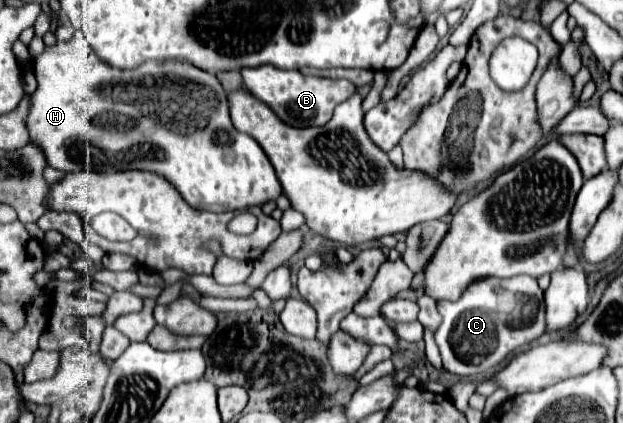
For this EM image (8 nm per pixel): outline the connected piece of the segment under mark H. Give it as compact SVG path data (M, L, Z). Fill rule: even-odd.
M76 31L70 41L56 41L56 45L46 47L34 59L34 71L36 71L36 79L38 79L38 89L30 97L30 109L28 109L28 115L26 115L26 129L30 133L30 141L36 141L36 145L40 145L40 149L44 149L44 157L46 157L50 167L60 169L64 173L74 173L74 171L84 171L84 169L92 169L92 171L98 171L98 173L112 173L112 171L126 171L126 169L154 171L158 175L164 175L172 185L176 185L176 189L182 193L182 197L192 207L206 209L206 211L216 211L216 213L238 211L238 209L246 209L246 207L252 207L252 205L264 205L268 201L276 201L282 195L282 185L280 185L278 177L274 175L274 167L268 161L262 147L250 135L238 133L234 129L234 125L230 121L230 115L228 115L228 99L226 99L226 93L224 93L220 81L212 73L198 69L190 61L180 61L180 59L146 61L144 65L136 67L136 73L134 73L134 69L132 71L112 69L112 65L104 65L104 61L100 61L96 57L96 53L92 53L88 41L84 39L84 33Z

